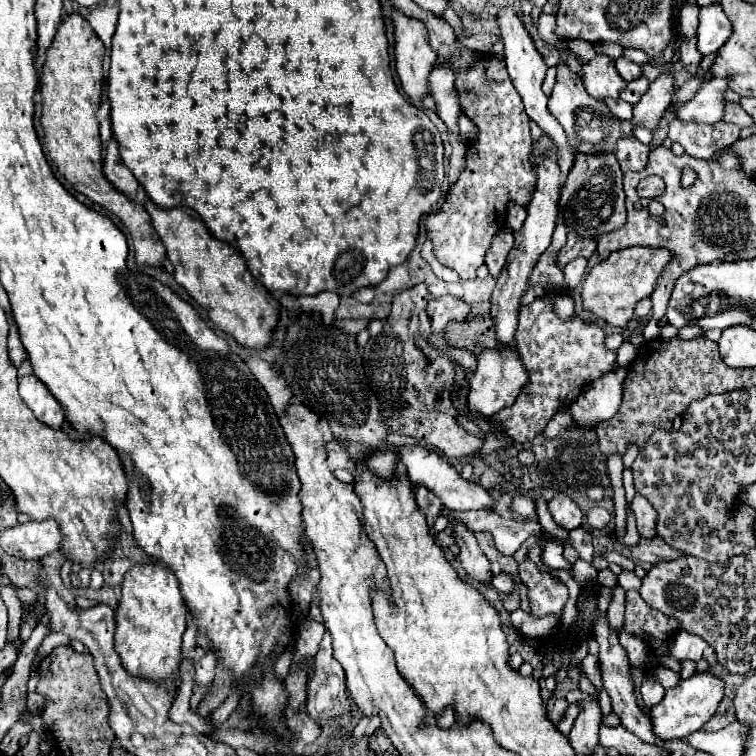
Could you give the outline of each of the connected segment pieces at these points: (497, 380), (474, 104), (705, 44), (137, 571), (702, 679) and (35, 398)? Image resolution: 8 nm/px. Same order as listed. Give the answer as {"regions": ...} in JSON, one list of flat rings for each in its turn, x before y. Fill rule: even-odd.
{"regions":[[[499,346,495,350,481,350,477,356,477,366,473,374,469,374,469,394,467,394,467,404,473,412,479,412,485,418,491,418,497,414,501,408,513,406,517,396,521,394,529,374,517,354,515,346]],[[479,56,471,70,463,70,455,74,455,90,459,94,461,110,475,122,477,126,477,138,469,142,467,146,467,162,463,172,459,174,457,182,449,188,445,202,441,208,425,218,425,230,427,238,433,244,435,258,443,264,453,268,461,280,475,280,477,268,485,262,485,252,491,246,493,236,505,226,505,214,509,204,517,202,519,206,527,206,529,198,533,196,535,186,535,172,529,162,531,152,531,132,529,132,529,116,525,114,521,106,521,96,517,90,513,90,513,84,509,82,505,62,493,56]],[[709,4,699,10,699,28,697,28,697,50,701,56,715,54,731,34,731,22,725,18,725,12,719,4]],[[155,562,135,564,127,570,121,588,121,600,115,610,115,650,119,652,125,670,131,676,171,682,179,670,181,636,189,614,177,586,177,578,173,578,171,570,165,570,165,566]],[[697,672,689,680,679,680,679,684,665,692,665,698,649,710,653,732,661,740,679,740,691,734,693,730,701,730,717,712,717,706,723,698,725,684,723,680,715,678,711,672]],[[35,374,19,378,19,394,41,422,51,428,63,426,65,408,57,402,57,398,53,398,53,394,49,394,49,390,45,390,45,386,41,386,41,382,37,382]]]}

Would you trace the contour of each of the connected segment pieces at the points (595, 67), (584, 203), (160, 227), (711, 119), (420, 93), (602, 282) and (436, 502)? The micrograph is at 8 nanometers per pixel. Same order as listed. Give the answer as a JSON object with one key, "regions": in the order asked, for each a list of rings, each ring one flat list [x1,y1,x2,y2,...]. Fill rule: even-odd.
{"regions":[[[597,54,593,60,583,64,583,82,587,92,601,100,601,98,619,98,621,88,627,84,615,68,615,62,609,56]],[[577,154,573,170,569,170,567,180,561,188,559,214,569,230,581,238,597,240,599,234,619,230,625,224,625,192,623,192,623,172,615,160,615,154]],[[145,198,145,204,151,216,151,224,159,234,167,250,167,258,175,268,177,284,181,284,195,298,195,302,207,310,209,318,223,332,231,334,241,346,257,350,265,348,279,318,279,302,267,292,261,282,249,274,241,252,237,252,235,246,229,246,229,242,213,238,195,210,189,210,185,206,165,210,155,206,149,198]],[[711,78,701,84,701,90,693,100,683,104,677,112,681,122,697,122,697,124,715,124,723,118,723,92,727,90,727,82,721,78]],[[393,10,391,16,395,22,395,62,397,62,397,74,399,74,401,86,413,102,421,102,425,96,431,94,429,92,429,74,437,62,437,54,429,46,429,36,427,36,423,22,405,16,401,10]],[[629,248,613,252,609,260,603,260,599,266,593,266,583,280,583,308,611,326,625,328,625,324,633,318,633,308,637,300,651,296,657,276,671,258,671,252,661,248]],[[423,486,415,492,415,498,417,498,417,504,419,504,419,510,425,514,427,518,427,524,429,528,433,526,435,518,439,516,439,510,441,510,441,500,431,492,431,490,425,490]]]}

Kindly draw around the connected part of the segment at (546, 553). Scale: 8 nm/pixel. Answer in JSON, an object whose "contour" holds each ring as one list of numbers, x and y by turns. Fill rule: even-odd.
{"contour":[[541,540,543,544,543,562,545,566,549,566,551,570,571,570,571,564,563,558,563,546,553,542,553,540]]}

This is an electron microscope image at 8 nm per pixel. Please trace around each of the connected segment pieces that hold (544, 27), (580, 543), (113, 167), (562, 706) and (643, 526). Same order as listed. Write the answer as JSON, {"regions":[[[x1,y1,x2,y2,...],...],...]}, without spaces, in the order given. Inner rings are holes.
{"regions":[[[541,14,539,18,539,34,547,44,557,44,557,36,553,34,555,28,555,16,553,14]],[[577,528,577,530,571,530,569,536,567,536,569,544,579,552,579,556,587,562,593,560,593,534,589,534,585,528]],[[111,140,109,146,107,146,103,174,105,174,105,178,113,184,115,190,119,190,119,192,125,194,127,198,135,200,135,192,137,192,137,188,139,188,139,182,133,178,131,170,121,162,121,158,119,158,119,146,117,146,115,140]],[[551,696,549,700,547,700,547,716,549,716,549,720,553,720,553,722,557,722,561,716,563,716,563,712,567,710,567,700,565,698,555,698,555,696]],[[637,494,631,504,631,510,635,514,639,534,643,538,655,538,657,536,657,512,653,510,653,506,641,494]]]}

